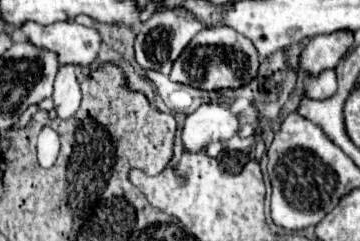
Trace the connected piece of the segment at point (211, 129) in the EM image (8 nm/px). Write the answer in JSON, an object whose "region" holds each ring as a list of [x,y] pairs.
{"region":[[[207,102],[187,116],[181,140],[187,150],[201,150],[209,142],[229,140],[239,130],[239,116],[231,110],[231,104]]]}

